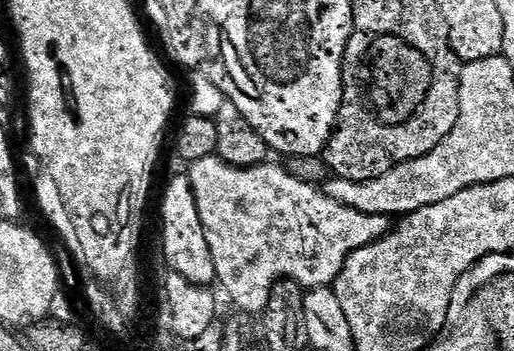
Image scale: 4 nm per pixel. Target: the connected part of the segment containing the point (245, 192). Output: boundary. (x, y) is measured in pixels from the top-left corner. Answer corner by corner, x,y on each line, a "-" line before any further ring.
215,154
194,162
194,172
190,174
204,235
214,260
216,282
224,285
238,309
256,316
263,315
276,282
287,279
303,288
331,287
355,250
378,241
390,229
389,215
367,214
350,208
325,194
319,185
311,186
280,166
268,165
232,166

